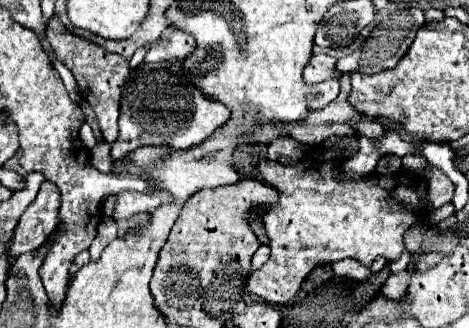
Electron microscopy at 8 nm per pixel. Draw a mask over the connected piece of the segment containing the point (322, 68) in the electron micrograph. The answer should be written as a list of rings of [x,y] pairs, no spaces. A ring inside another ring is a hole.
[[[314,54],[312,60],[310,60],[310,64],[304,70],[304,80],[308,84],[312,84],[312,82],[324,82],[326,78],[336,78],[334,62],[336,62],[334,56]]]

